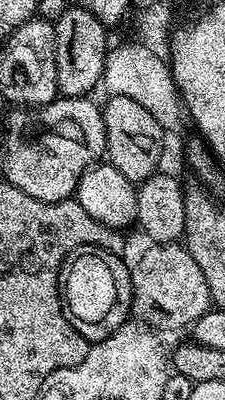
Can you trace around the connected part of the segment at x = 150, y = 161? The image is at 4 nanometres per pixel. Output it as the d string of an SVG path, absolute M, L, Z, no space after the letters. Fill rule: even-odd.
M109 96L106 104L101 108L101 117L105 127L105 150L108 163L123 174L135 186L143 183L147 178L151 178L162 167L161 155L165 152L166 129L151 118L151 113L139 102L132 98L122 96Z

